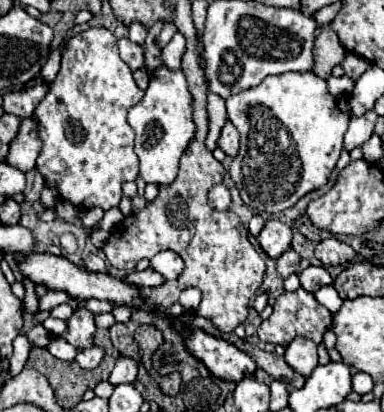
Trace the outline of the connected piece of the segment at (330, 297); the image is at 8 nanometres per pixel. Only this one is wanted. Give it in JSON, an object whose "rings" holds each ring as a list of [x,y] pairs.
{"rings":[[[330,284],[330,286],[322,286],[318,292],[314,292],[314,296],[316,296],[316,300],[318,300],[322,306],[326,306],[330,312],[338,312],[338,308],[342,306],[342,298],[338,296],[338,292],[334,290],[332,284]]]}

